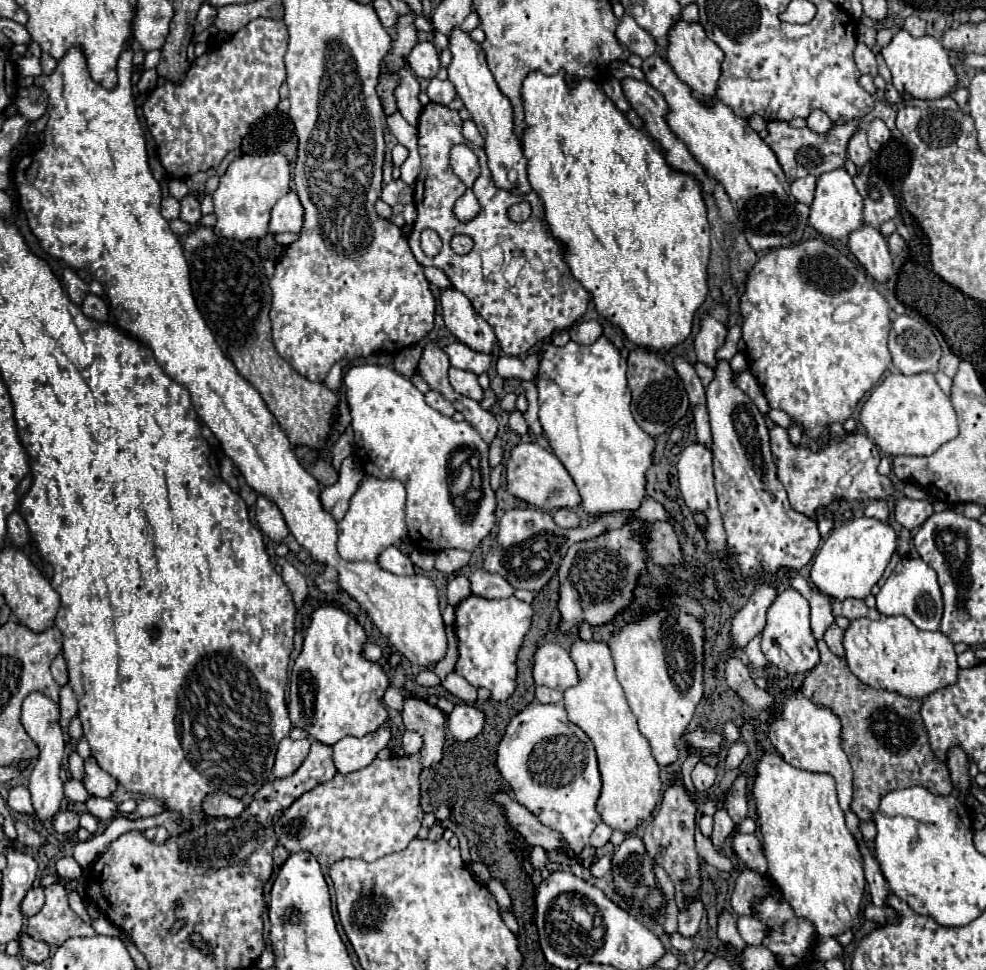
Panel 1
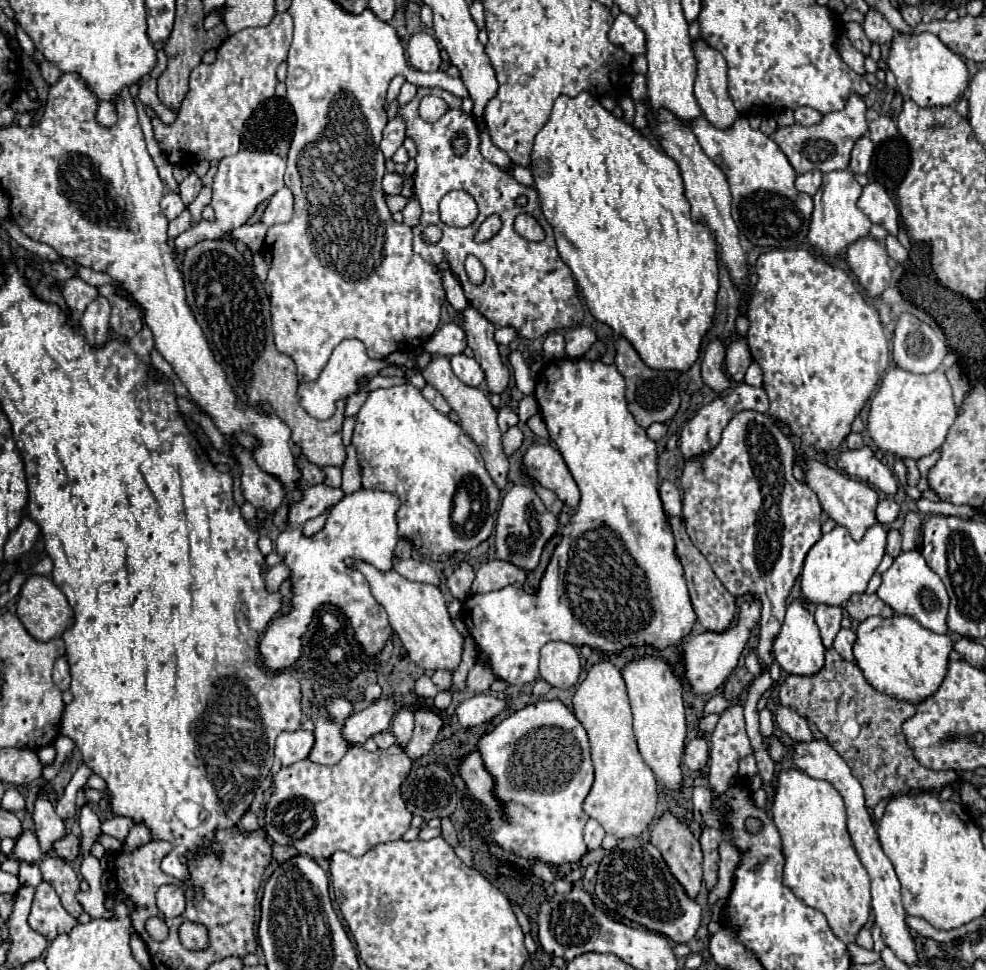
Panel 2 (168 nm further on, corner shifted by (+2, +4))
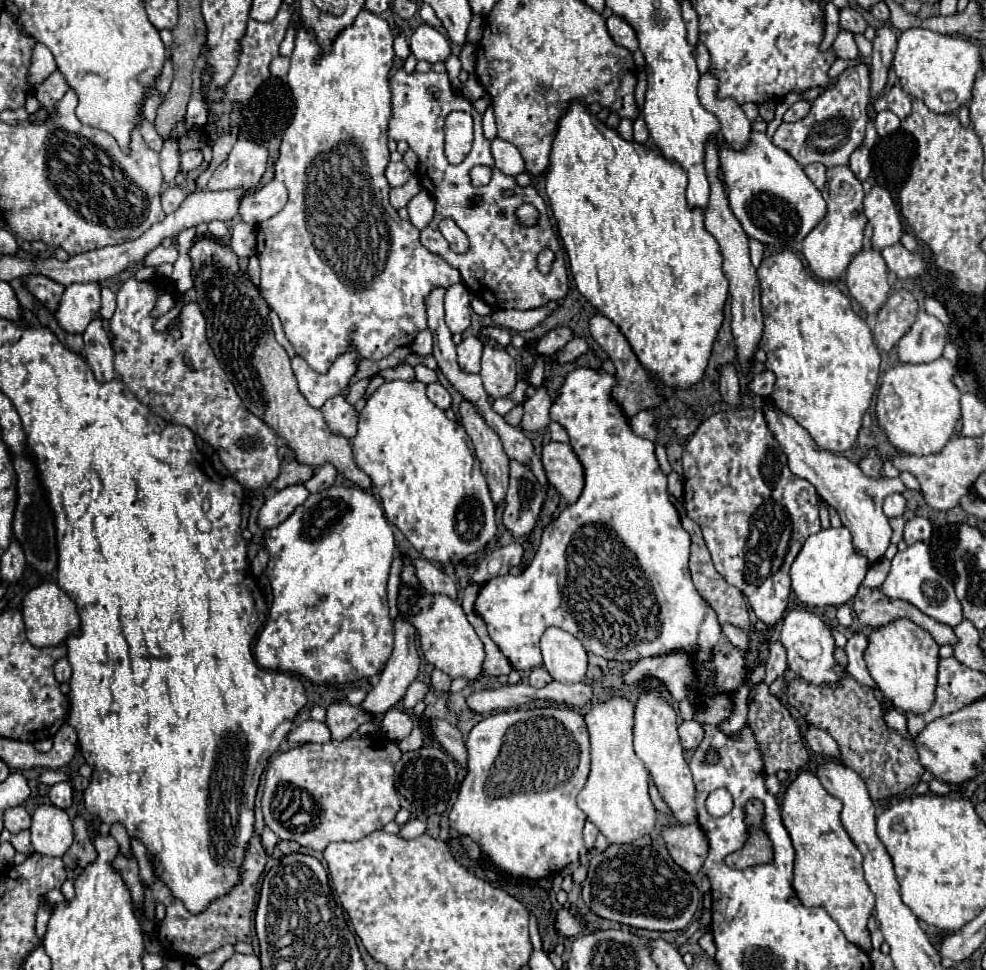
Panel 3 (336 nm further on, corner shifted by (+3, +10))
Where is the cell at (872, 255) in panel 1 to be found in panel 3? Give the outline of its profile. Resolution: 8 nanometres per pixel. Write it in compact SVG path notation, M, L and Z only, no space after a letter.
M860 250L854 254L846 270L846 286L850 296L868 312L874 314L888 300L888 266L878 250Z

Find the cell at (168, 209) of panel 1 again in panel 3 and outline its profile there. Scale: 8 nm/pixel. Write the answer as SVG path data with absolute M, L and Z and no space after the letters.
M178 186L166 188L166 190L162 192L162 208L164 208L164 212L166 212L166 214L176 212L176 210L180 208L180 202L184 202L184 198L186 198L186 194L184 194L184 190L180 190Z

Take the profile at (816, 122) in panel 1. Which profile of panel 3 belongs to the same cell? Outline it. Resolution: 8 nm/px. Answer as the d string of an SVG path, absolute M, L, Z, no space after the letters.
M798 100L796 104L792 104L790 108L788 108L788 112L784 114L784 122L798 122L800 118L804 118L806 114L808 114L808 110L810 110L810 102L808 100Z

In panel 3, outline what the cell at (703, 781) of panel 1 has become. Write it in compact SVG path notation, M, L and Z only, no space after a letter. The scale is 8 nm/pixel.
M690 720L690 722L682 722L678 726L680 732L680 740L682 740L682 748L684 750L696 750L696 746L702 742L704 738L704 728L700 726L700 722Z

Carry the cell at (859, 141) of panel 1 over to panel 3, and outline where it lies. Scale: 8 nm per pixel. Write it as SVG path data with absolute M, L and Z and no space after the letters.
M858 146L852 156L850 156L850 168L856 174L858 180L866 180L871 174L872 164L870 161L870 148L868 146Z

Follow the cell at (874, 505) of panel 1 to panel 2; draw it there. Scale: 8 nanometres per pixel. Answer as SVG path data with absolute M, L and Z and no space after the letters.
M881 498L881 502L879 502L879 506L877 506L877 520L879 520L879 524L883 524L883 526L889 526L897 516L899 516L899 504L893 500L893 498Z

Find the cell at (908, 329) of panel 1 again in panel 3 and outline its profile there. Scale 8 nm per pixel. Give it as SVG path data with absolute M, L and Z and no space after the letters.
M918 312L916 322L898 342L898 358L900 362L934 362L942 356L946 340L946 328L934 316L926 312Z

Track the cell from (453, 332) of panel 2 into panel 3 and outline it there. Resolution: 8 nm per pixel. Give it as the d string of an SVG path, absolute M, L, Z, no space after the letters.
M460 282L450 286L444 296L444 310L446 310L446 326L452 334L462 334L470 326L470 290Z

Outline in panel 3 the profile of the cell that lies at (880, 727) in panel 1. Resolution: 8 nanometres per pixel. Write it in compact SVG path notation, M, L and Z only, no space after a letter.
M842 648L834 650L834 658L840 666L836 688L822 684L814 686L802 678L792 678L786 684L786 700L796 708L812 726L828 732L840 748L840 762L864 780L872 800L886 800L902 794L906 788L920 782L924 766L918 762L916 746L912 740L900 736L896 730L888 728L884 722L886 708L892 706L888 698L876 688L862 686L848 672L846 652Z

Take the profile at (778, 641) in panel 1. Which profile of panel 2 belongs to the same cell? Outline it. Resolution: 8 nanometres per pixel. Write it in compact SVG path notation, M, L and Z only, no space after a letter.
M793 602L787 606L787 616L783 622L783 628L773 644L773 656L779 662L781 670L787 674L797 676L813 676L817 674L825 664L825 646L819 636L819 628L815 624L813 614L809 614L801 602Z

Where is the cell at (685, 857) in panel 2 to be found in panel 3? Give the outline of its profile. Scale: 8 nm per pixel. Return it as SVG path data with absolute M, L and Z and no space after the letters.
M672 824L662 828L662 840L674 858L674 862L688 874L702 870L704 858L708 856L708 840L700 824Z

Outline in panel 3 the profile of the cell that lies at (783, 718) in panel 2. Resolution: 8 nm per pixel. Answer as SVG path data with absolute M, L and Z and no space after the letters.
M808 724L804 738L806 738L806 744L808 744L808 748L810 748L812 752L818 752L818 754L824 754L824 756L836 758L836 760L840 758L838 744L834 742L834 738L832 738L828 732L824 732L824 730Z

